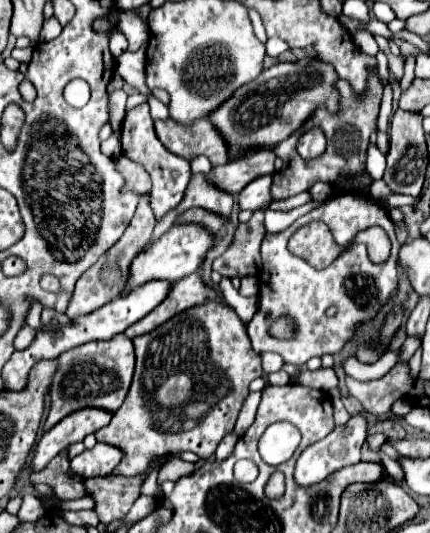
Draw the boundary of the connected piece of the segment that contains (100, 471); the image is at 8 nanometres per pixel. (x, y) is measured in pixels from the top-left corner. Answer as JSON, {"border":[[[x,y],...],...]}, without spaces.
{"border":[[[96,443],[94,449],[90,449],[90,451],[86,449],[84,453],[76,455],[70,461],[70,469],[84,479],[96,477],[96,475],[106,475],[108,467],[112,467],[113,470],[120,463],[122,455],[122,451],[112,445]]]}

